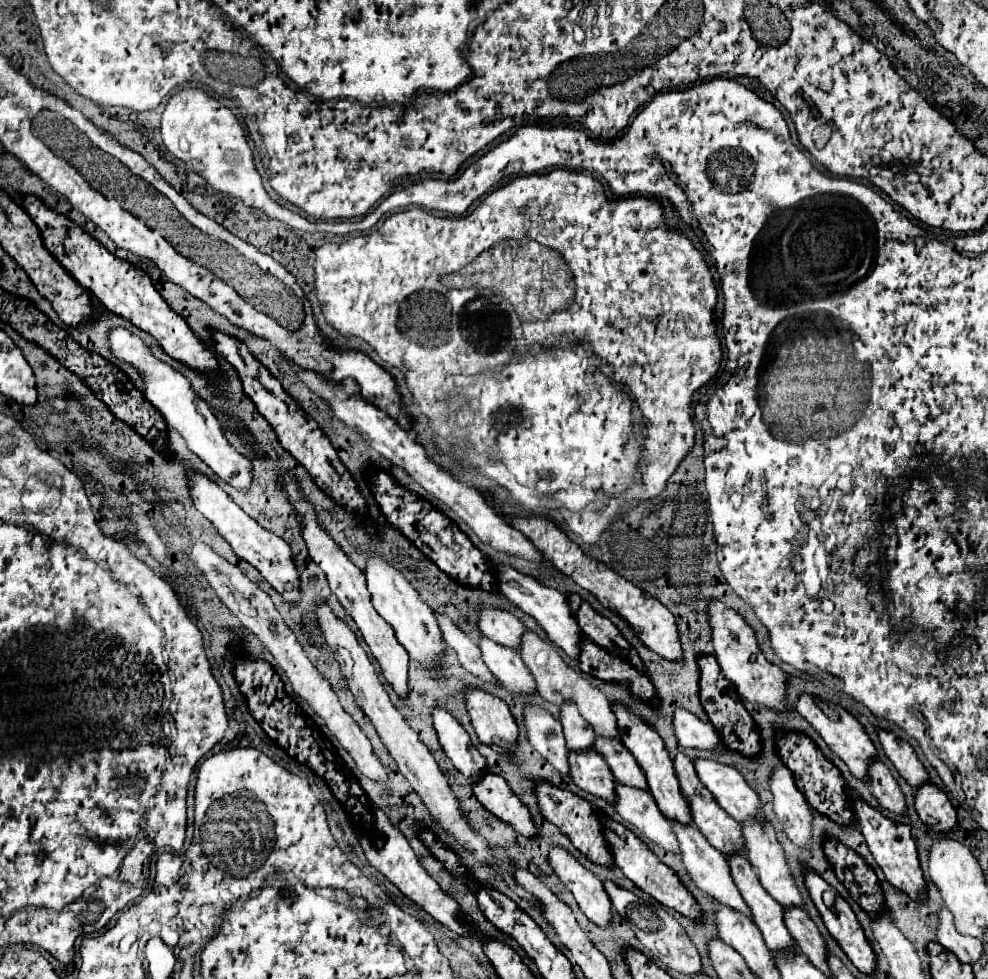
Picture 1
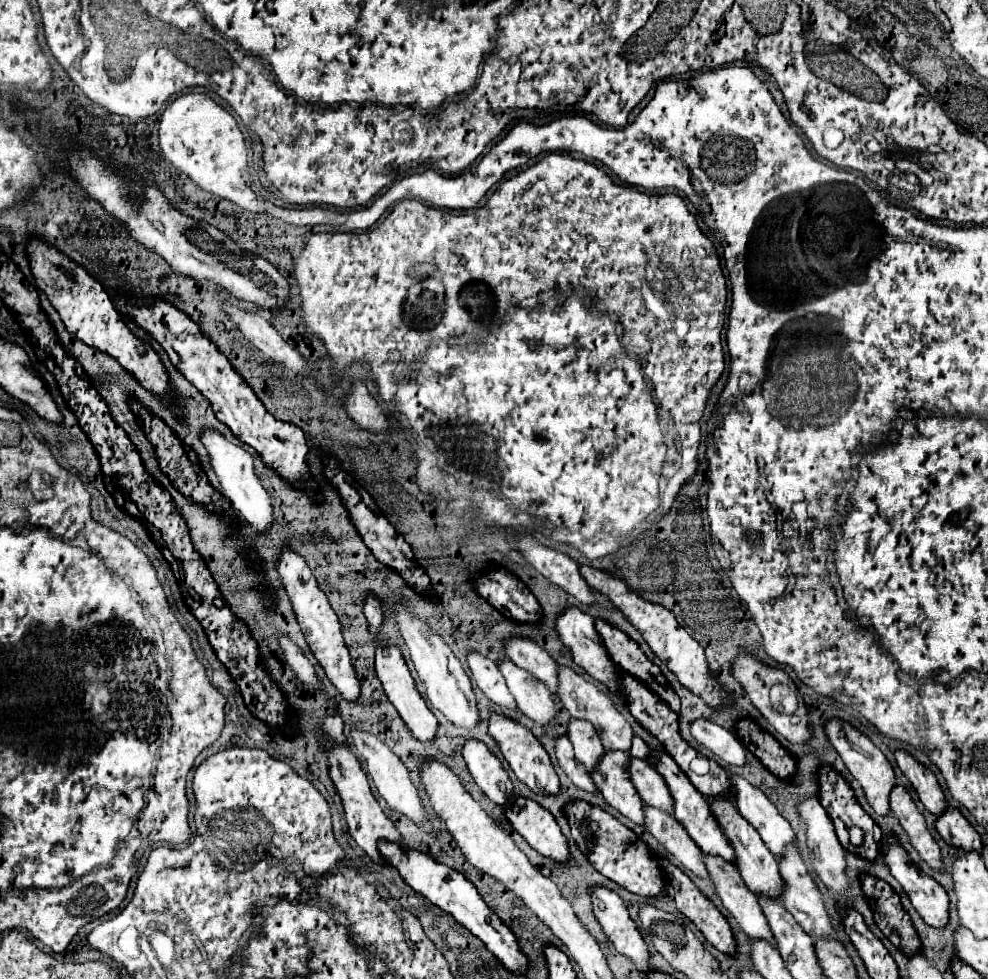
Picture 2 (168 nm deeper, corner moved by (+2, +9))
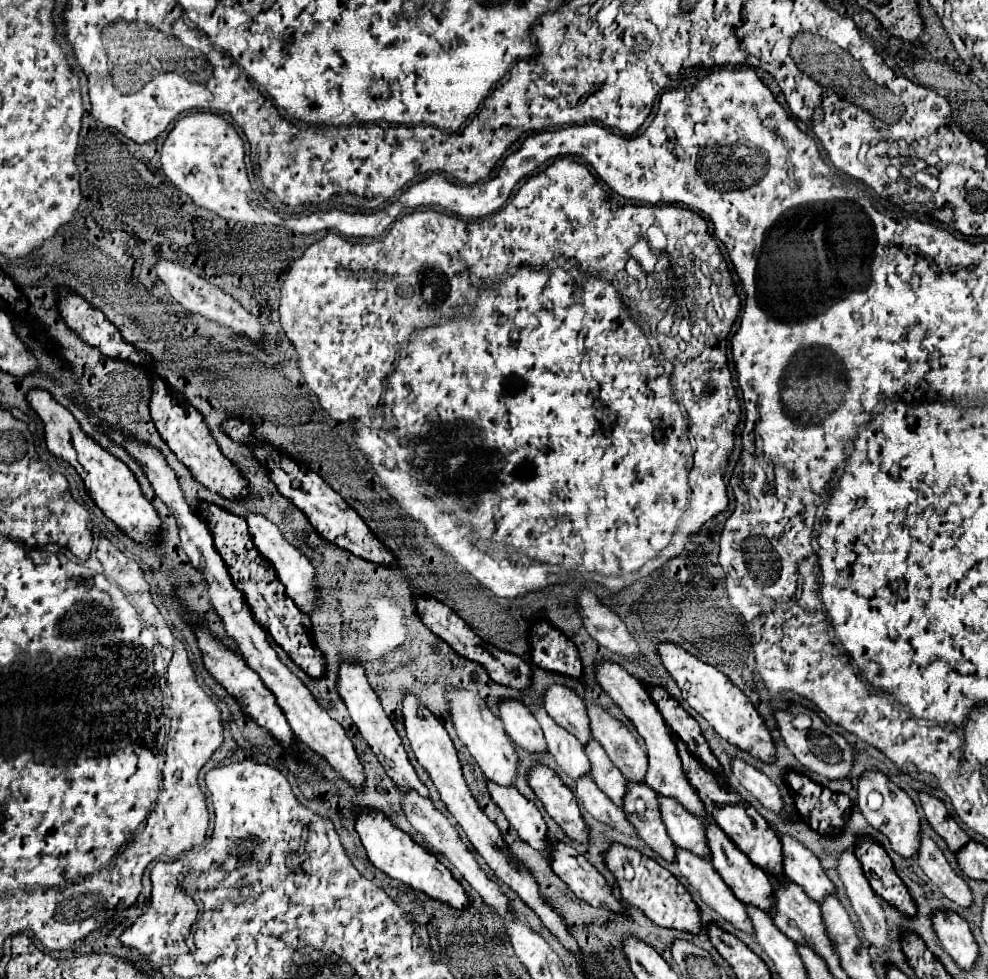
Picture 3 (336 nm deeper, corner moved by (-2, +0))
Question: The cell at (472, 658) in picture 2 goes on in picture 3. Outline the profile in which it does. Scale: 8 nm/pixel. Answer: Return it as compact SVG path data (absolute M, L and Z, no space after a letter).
M504 700L500 704L498 716L502 718L504 728L516 746L520 746L522 750L526 750L530 754L548 752L542 728L540 728L538 720L532 716L528 706L524 706L516 700Z

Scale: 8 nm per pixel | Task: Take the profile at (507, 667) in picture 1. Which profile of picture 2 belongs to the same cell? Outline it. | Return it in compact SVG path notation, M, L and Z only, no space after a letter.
M504 659L498 669L504 675L518 709L540 725L550 723L554 717L554 699L550 689L532 673L516 667L510 659Z

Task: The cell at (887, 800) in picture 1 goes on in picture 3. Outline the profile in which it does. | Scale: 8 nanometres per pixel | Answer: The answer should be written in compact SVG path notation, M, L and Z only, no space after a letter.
M922 832L920 852L918 852L918 864L946 898L956 902L960 908L968 908L972 904L972 892L968 884L952 870L942 850L924 832Z

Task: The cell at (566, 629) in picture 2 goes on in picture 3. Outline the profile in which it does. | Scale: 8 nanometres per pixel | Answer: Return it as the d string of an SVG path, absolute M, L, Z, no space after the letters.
M598 662L596 664L596 678L598 678L600 686L606 690L606 694L632 720L632 724L636 726L638 734L644 738L644 742L648 746L650 766L648 766L648 774L646 774L646 784L652 790L656 790L660 796L668 796L668 798L678 800L690 814L694 814L702 822L710 822L710 818L708 818L708 814L704 810L704 804L698 798L698 792L692 788L692 784L688 782L688 778L686 778L686 774L682 770L682 760L678 756L678 748L676 748L676 742L672 738L672 732L666 726L666 722L664 722L658 706L654 704L654 700L644 690L644 686L636 678L632 678L624 668L620 668L616 662Z

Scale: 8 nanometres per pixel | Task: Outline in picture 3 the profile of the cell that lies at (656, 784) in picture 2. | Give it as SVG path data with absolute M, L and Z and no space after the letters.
M660 796L660 812L668 828L668 836L678 848L684 848L700 858L710 858L706 828L700 820L696 820L696 816L688 816L676 800L664 800L664 796Z

